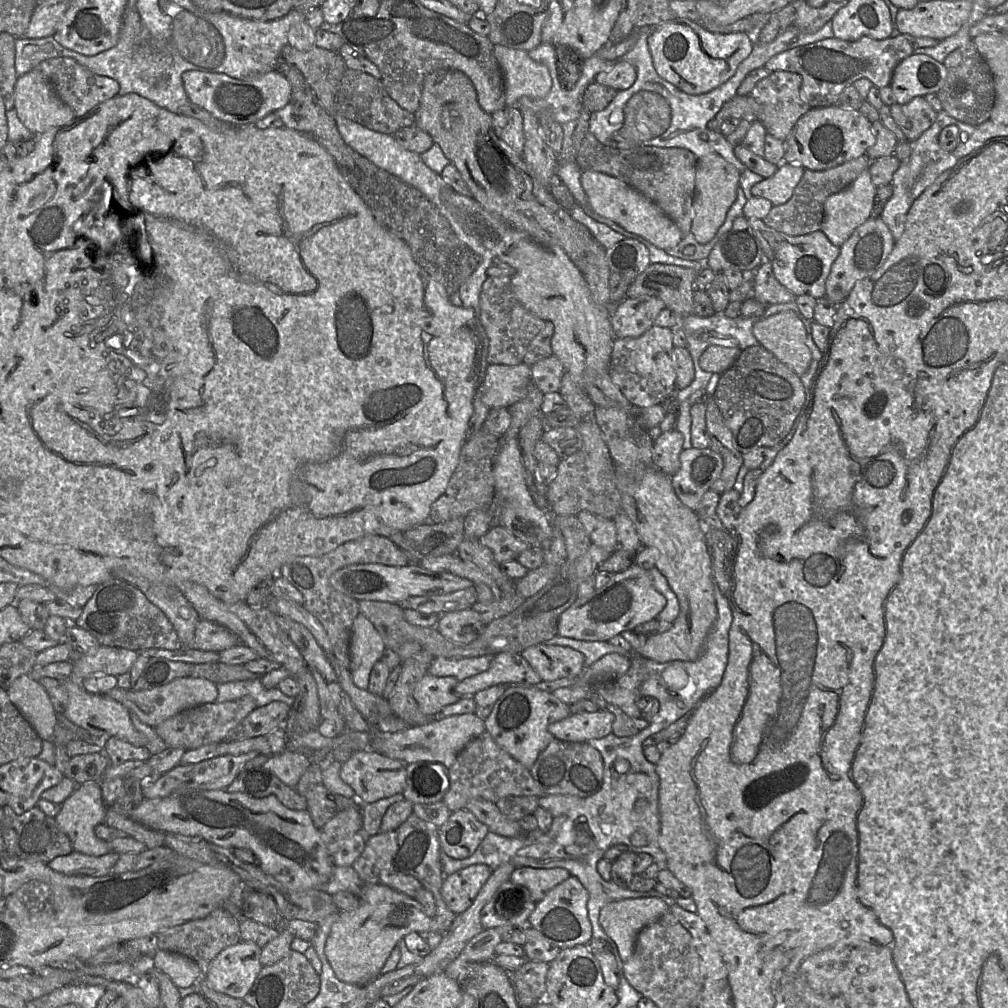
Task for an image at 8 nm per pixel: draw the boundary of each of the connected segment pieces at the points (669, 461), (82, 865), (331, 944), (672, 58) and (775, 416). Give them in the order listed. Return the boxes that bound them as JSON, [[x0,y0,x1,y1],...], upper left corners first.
[[653,428,684,476],[47,851,120,877],[325,883,438,986],[647,18,755,95],[712,344,806,454]]

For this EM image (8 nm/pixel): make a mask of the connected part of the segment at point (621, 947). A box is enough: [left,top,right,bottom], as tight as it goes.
[599,897,670,962]

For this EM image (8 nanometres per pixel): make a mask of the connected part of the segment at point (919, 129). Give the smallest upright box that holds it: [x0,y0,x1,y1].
[890,96,937,141]

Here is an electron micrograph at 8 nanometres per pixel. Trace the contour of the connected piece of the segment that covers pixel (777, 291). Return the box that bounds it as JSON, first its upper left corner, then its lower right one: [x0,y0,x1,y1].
[753,260,796,305]

